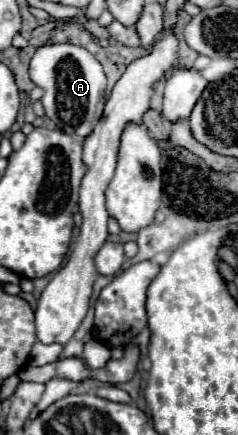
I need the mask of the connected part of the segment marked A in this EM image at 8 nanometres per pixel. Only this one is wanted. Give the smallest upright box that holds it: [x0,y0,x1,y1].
[30,44,106,138]

